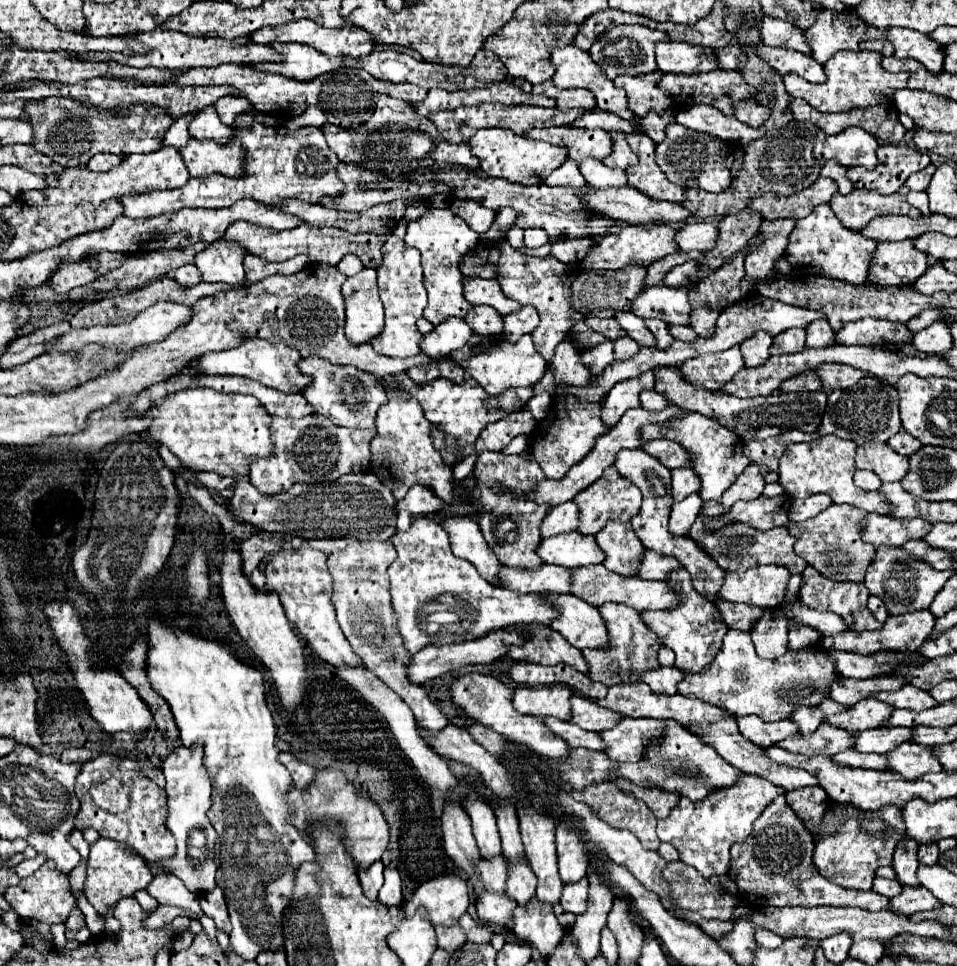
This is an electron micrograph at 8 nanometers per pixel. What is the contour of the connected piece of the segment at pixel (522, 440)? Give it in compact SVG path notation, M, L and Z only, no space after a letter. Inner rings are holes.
M526 433L526 437L516 437L504 451L508 451L508 453L522 453L528 447L530 447L530 435Z

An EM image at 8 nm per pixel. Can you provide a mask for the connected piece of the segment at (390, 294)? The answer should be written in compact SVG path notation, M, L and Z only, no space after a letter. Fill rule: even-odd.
M392 233L382 247L382 255L384 261L378 267L378 289L386 309L386 325L382 333L372 339L372 347L380 355L388 357L412 357L420 353L420 341L424 335L416 329L416 321L422 317L422 311L428 301L426 287L422 281L424 275L420 265L420 251L406 247L406 243Z

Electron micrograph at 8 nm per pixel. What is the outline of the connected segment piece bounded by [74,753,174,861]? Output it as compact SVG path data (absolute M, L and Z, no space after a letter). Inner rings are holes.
M108 753L98 755L96 759L88 761L82 767L80 775L76 777L76 795L80 799L80 811L78 811L76 821L74 821L76 829L84 831L84 829L92 827L102 837L112 837L112 839L124 841L146 861L156 861L156 859L172 855L172 851L174 851L172 835L168 835L168 829L164 827L166 817L168 817L168 805L166 805L168 797L166 797L164 789L160 789L150 777L146 777L142 773L142 761L130 759L130 757L116 759L114 755L108 755ZM102 773L120 773L120 779L128 785L132 803L130 803L130 807L126 811L112 815L112 813L106 813L102 809L98 809L92 801L88 801L88 789L94 783L94 779L102 779Z

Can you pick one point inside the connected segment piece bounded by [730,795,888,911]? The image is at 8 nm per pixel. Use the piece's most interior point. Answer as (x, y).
(772, 867)

